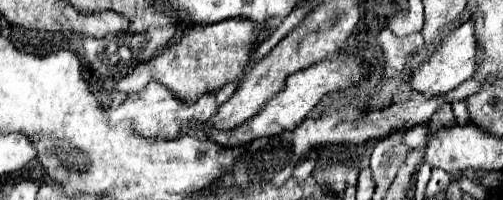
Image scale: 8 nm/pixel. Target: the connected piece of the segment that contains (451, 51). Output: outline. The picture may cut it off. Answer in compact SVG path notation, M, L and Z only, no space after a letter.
M467 21L459 29L455 29L451 35L447 35L441 41L439 49L413 71L413 75L411 75L413 91L417 91L417 93L421 93L425 97L439 97L439 95L445 95L447 91L455 89L463 81L471 79L471 75L475 73L475 69L477 69L475 53L477 53L475 29L473 29L473 23Z

